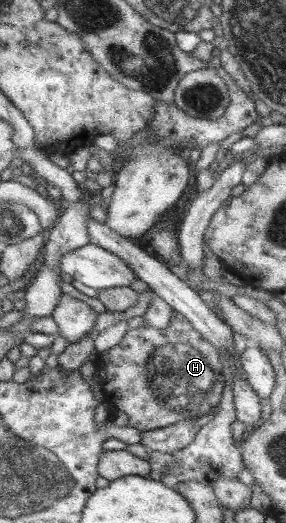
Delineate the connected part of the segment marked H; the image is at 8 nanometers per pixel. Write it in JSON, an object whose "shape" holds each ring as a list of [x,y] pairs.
{"shape":[[[173,312],[165,328],[141,325],[127,329],[117,345],[93,358],[105,402],[114,410],[121,410],[128,418],[127,426],[139,431],[171,426],[185,417],[194,418],[209,414],[220,401],[224,376],[218,350],[177,312]]]}

